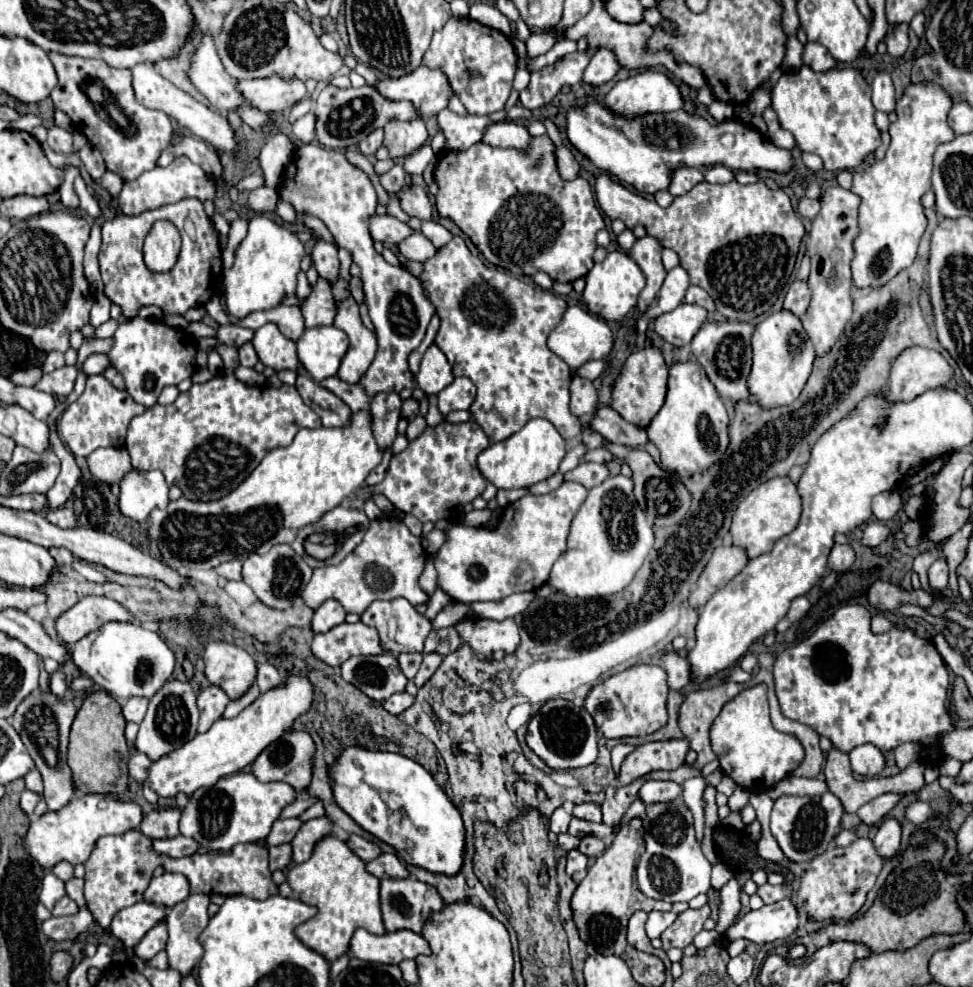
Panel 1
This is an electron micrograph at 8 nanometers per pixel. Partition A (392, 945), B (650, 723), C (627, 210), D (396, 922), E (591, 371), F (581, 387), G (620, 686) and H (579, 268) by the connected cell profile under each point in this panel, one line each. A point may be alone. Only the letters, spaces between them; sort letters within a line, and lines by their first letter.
A
B G
C
D
E
F
H

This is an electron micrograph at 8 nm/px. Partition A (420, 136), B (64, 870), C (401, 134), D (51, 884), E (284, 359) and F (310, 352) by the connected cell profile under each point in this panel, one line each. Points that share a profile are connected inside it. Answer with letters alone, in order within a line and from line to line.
A C
B
D
E
F

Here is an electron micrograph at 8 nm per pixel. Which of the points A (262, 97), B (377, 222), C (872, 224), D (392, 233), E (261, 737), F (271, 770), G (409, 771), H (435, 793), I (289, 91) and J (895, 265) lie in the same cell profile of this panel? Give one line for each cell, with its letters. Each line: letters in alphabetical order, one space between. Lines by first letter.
A I
B D
C J
E
F
G H

